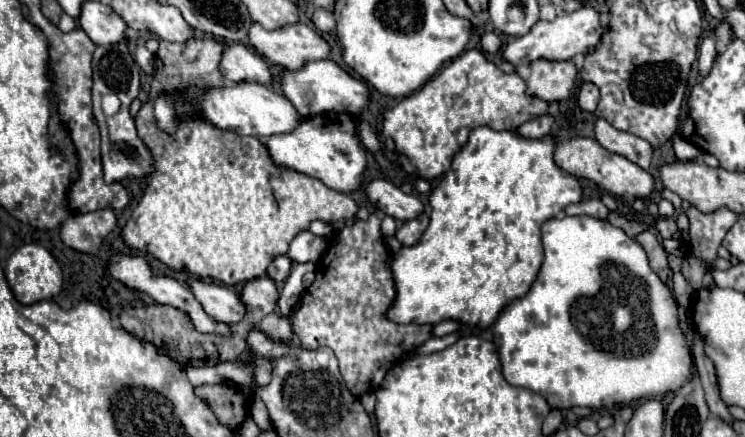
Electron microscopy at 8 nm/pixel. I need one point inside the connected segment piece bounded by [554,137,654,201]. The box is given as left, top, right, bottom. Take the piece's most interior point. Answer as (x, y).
(582, 157)

